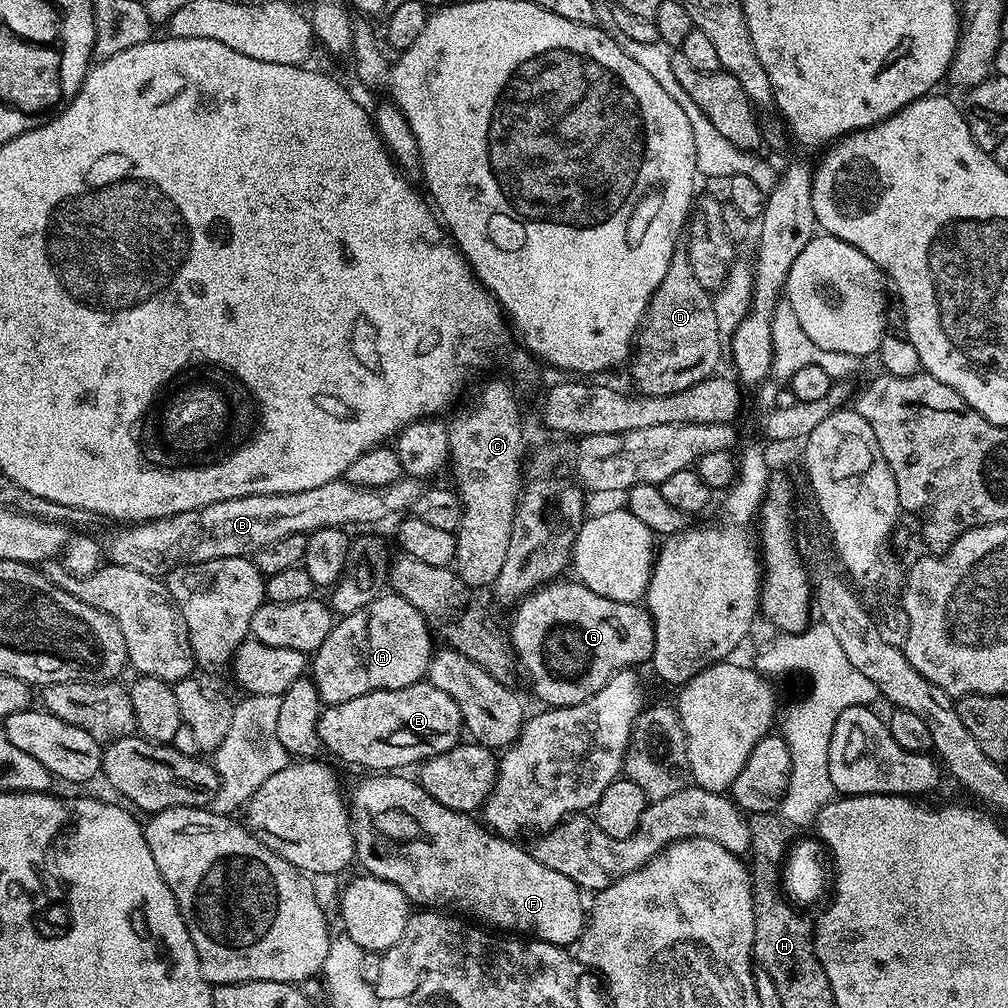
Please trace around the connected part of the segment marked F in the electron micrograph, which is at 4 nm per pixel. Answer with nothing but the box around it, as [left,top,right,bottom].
[346,774,586,946]

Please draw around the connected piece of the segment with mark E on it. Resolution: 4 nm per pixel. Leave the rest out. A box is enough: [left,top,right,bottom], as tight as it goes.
[316,682,463,770]

